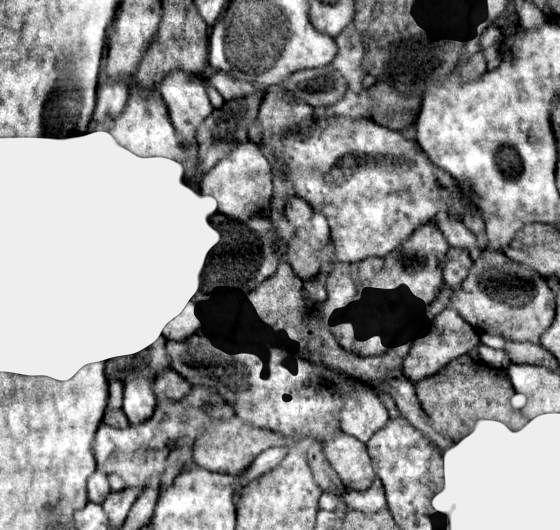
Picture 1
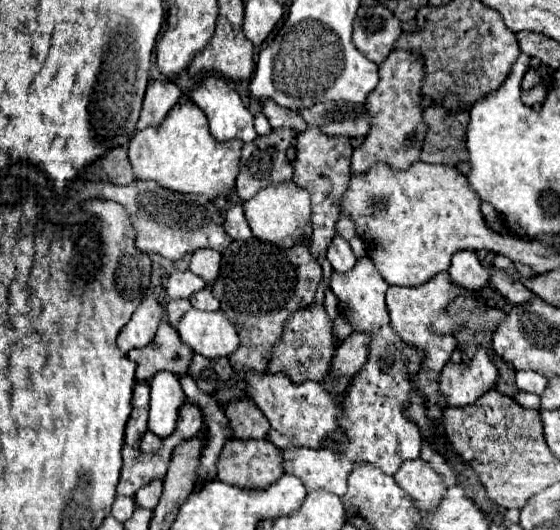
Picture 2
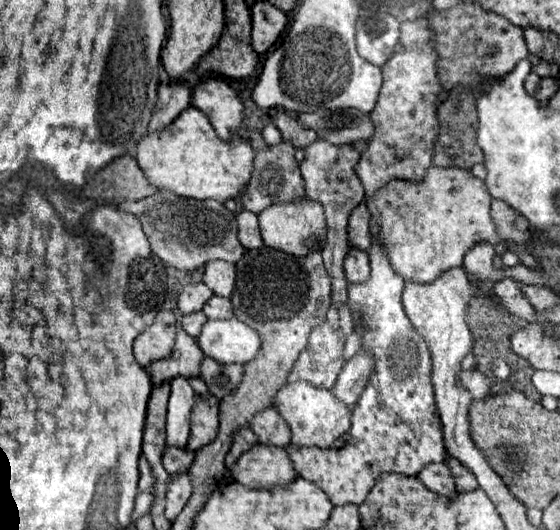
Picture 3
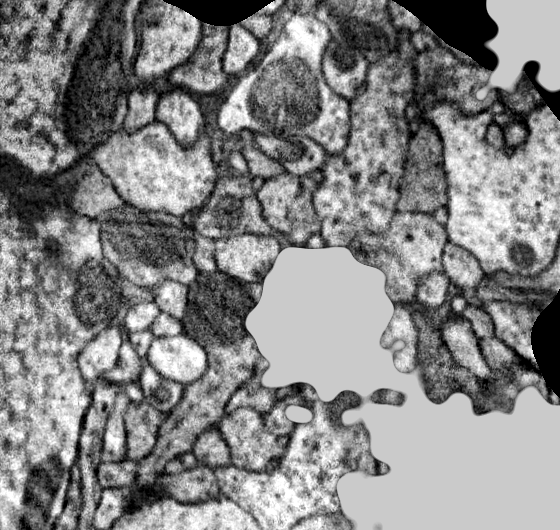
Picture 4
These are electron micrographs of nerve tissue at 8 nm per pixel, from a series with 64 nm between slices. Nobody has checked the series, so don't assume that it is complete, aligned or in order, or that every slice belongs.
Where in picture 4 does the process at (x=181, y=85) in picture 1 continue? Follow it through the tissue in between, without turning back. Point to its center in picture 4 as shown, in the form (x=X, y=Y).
(x=182, y=115)

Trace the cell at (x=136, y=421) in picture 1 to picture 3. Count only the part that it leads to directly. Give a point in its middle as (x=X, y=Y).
(x=182, y=401)

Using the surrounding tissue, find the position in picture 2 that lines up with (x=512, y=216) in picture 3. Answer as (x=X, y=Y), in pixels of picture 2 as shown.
(x=500, y=215)

